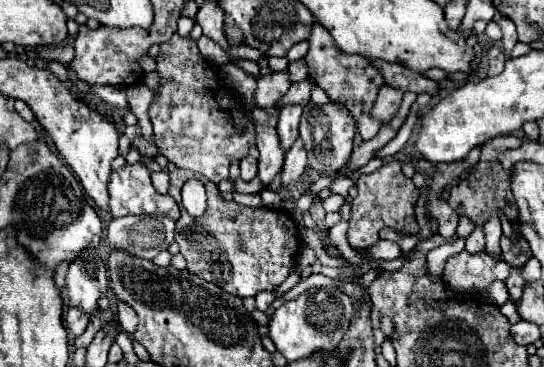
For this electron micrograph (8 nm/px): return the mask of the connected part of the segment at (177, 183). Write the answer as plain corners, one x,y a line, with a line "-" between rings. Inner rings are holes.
173,169
169,171
169,177
171,177
171,185
169,185
169,195
179,203
179,191
183,187
183,183
191,177
195,177
193,171
187,171
187,169

